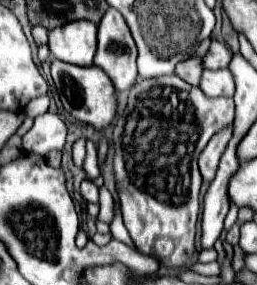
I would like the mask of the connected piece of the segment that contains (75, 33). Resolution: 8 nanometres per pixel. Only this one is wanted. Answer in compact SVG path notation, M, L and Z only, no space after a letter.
M75 21L49 33L49 51L55 59L71 65L93 65L95 57L95 23Z

